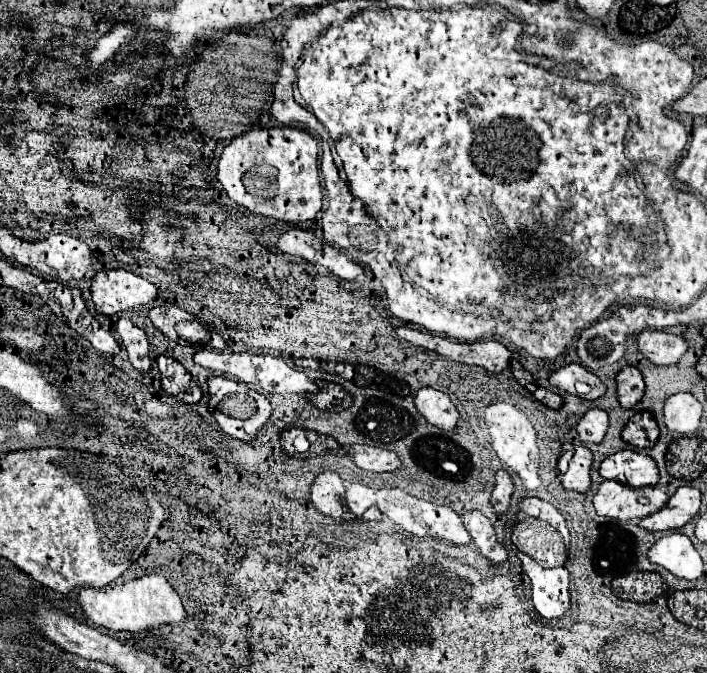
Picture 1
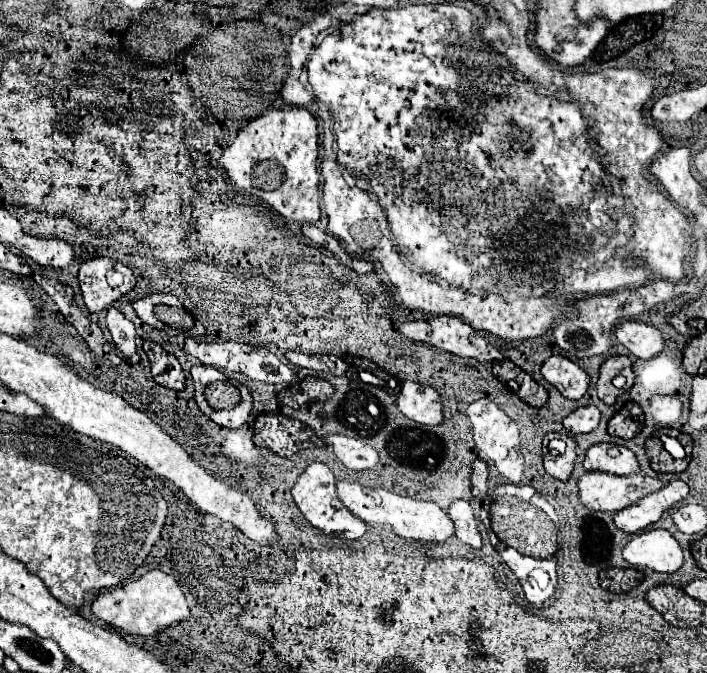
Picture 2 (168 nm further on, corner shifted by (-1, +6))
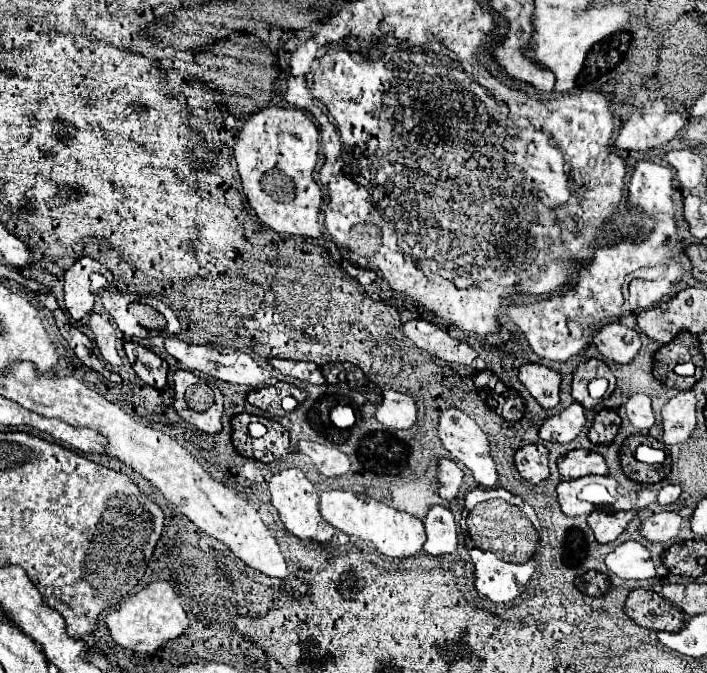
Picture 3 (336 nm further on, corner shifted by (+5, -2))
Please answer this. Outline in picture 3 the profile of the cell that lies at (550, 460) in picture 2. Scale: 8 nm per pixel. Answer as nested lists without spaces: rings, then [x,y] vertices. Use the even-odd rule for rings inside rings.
[[[524,445],[514,453],[514,467],[522,479],[540,483],[548,477],[548,449],[544,445]]]

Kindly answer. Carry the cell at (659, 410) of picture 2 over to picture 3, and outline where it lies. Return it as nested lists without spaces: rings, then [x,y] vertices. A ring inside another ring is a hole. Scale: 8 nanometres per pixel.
[[[634,393],[626,403],[626,415],[636,429],[650,429],[654,425],[654,411],[650,397],[644,393]]]

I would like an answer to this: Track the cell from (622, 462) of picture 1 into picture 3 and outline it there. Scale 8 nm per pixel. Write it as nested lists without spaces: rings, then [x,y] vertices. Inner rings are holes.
[[[572,449],[558,459],[558,471],[562,479],[578,479],[586,475],[608,475],[606,461],[600,453],[588,449]]]

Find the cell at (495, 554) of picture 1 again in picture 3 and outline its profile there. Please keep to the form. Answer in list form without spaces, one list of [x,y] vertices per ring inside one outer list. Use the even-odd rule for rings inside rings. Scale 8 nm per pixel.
[[[442,505],[430,507],[430,511],[424,517],[424,529],[426,529],[426,543],[424,553],[428,555],[446,555],[454,553],[458,547],[458,529],[456,521],[450,509]]]

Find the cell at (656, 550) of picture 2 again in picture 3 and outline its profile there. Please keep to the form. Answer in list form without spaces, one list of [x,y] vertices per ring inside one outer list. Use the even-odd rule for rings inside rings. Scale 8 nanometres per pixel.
[[[626,541],[606,555],[606,567],[620,579],[652,579],[656,577],[650,551],[638,541]]]

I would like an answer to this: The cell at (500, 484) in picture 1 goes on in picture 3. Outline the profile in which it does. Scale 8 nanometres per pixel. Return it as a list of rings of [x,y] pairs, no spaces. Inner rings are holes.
[[[440,459],[438,461],[438,477],[440,477],[440,489],[438,495],[446,501],[454,501],[460,485],[462,485],[462,469],[450,461],[450,459]]]

